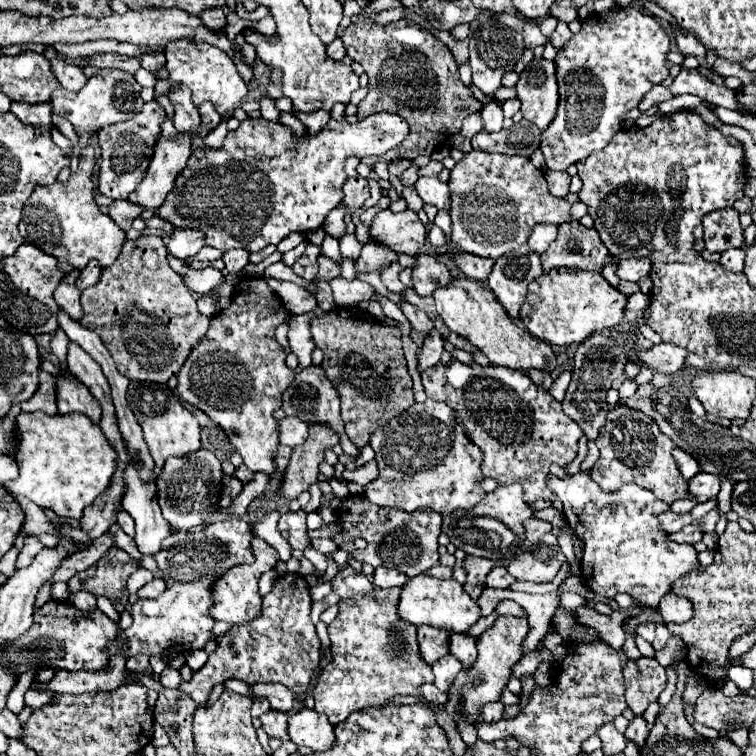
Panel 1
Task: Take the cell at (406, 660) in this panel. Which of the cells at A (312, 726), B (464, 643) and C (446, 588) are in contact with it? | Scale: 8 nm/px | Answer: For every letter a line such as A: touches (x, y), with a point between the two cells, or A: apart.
A: touches (324, 715)
B: apart
C: touches (399, 615)

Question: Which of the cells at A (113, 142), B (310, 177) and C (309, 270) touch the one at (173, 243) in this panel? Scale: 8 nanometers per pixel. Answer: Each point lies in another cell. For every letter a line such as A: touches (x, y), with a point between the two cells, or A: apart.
A: apart
B: touches (196, 227)
C: apart

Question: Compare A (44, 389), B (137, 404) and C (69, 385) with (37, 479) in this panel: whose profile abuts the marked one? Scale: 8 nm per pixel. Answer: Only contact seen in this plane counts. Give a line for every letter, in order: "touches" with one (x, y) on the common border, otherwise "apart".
A: touches (40, 411)
B: apart
C: touches (80, 413)

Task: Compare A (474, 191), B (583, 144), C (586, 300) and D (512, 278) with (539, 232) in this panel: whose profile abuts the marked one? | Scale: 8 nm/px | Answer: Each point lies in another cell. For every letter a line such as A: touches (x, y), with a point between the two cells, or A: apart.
A: touches (539, 223)
B: apart
C: apart
D: touches (533, 250)

